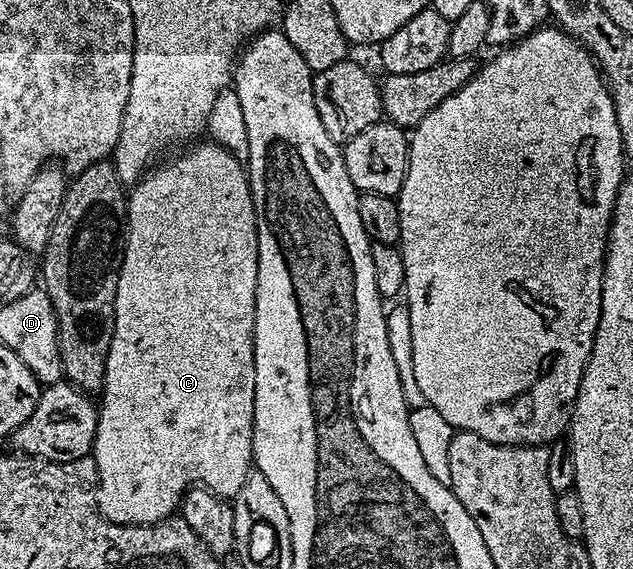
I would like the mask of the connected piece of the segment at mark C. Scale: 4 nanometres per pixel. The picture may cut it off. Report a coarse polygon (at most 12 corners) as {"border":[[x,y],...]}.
{"border":[[211,141],[126,195],[111,523],[253,470],[258,229]]}

